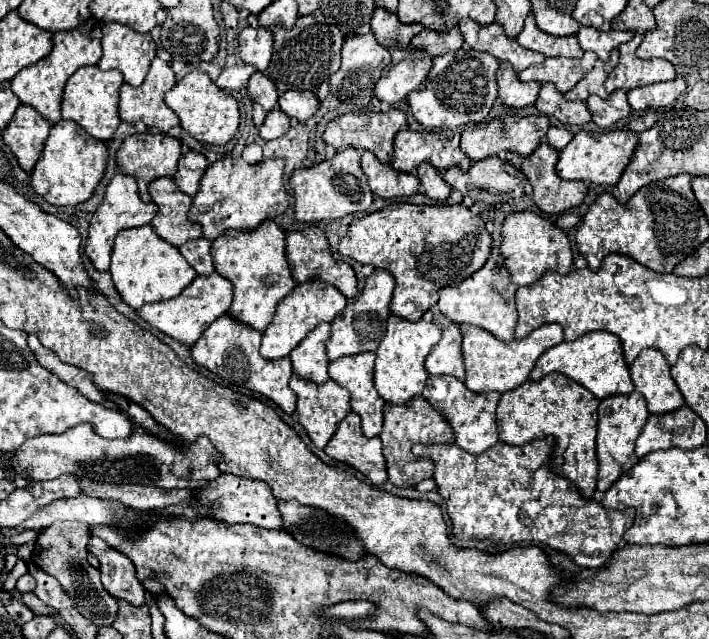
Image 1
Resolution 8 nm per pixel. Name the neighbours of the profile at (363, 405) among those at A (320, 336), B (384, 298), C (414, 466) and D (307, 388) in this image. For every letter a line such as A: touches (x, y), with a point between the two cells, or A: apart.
A: touches (327, 371)
B: touches (352, 354)
C: touches (383, 418)
D: touches (343, 388)

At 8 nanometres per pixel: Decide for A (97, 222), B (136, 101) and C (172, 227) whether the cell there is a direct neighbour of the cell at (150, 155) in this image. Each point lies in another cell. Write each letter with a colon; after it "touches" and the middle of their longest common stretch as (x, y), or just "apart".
A: touches (136, 185)
B: touches (158, 130)
C: touches (151, 181)

